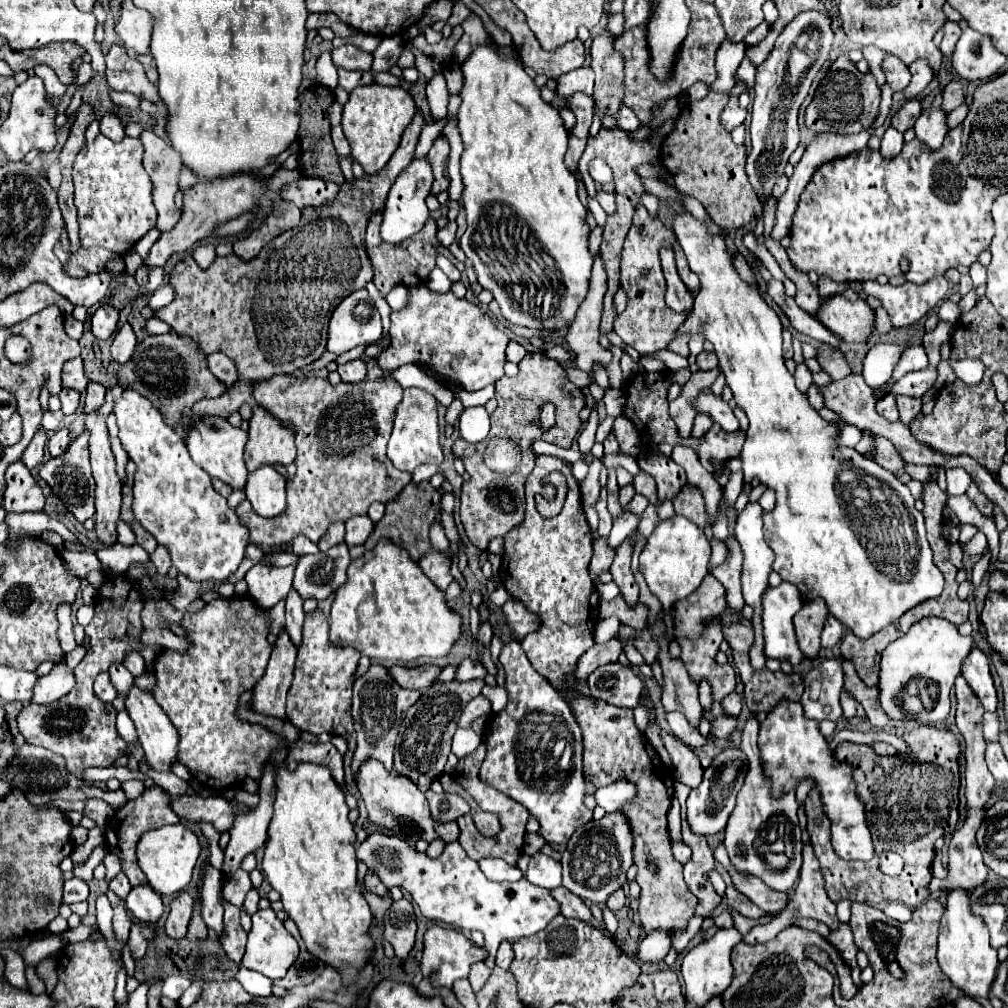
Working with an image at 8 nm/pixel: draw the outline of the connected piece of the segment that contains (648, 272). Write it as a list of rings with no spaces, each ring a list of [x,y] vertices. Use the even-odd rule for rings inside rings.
[[[638,204],[634,210],[632,228],[624,242],[622,268],[620,268],[620,282],[622,288],[626,290],[628,302],[624,312],[614,321],[613,330],[623,342],[632,346],[642,356],[666,348],[676,334],[676,328],[686,320],[686,314],[676,314],[664,302],[666,280],[662,276],[662,266],[660,266],[660,248],[668,248],[674,244],[676,238],[672,230],[666,228],[660,220],[652,218],[648,210],[642,204]]]

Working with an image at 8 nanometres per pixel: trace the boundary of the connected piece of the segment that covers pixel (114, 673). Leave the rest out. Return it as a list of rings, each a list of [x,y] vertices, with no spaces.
[[[114,662],[110,666],[110,680],[118,688],[118,698],[124,700],[124,692],[128,692],[128,686],[134,682],[134,676],[120,662]]]

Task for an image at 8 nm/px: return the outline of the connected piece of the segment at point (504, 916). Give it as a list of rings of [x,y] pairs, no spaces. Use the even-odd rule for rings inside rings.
[[[376,830],[364,842],[356,844],[356,854],[358,860],[364,862],[386,888],[400,886],[408,890],[414,902],[420,906],[424,918],[430,918],[434,922],[440,920],[452,928],[462,928],[470,932],[480,930],[486,938],[484,948],[490,952],[486,960],[490,968],[494,964],[500,942],[532,936],[544,930],[552,922],[552,918],[560,914],[560,902],[552,898],[550,890],[532,886],[526,878],[518,882],[488,880],[480,870],[478,862],[468,858],[458,842],[446,844],[440,858],[430,858],[404,842],[388,844],[388,834]],[[382,848],[386,848],[384,856]]]

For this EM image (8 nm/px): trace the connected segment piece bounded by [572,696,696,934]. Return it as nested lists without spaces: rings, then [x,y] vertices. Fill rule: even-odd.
[[[574,696],[574,714],[584,736],[584,772],[596,786],[608,786],[618,778],[634,780],[638,786],[636,802],[624,806],[628,822],[632,822],[634,842],[634,864],[638,866],[636,882],[642,888],[640,896],[640,922],[646,934],[656,928],[678,930],[684,928],[690,916],[694,916],[696,896],[690,894],[684,878],[682,864],[676,862],[666,830],[666,812],[674,796],[672,772],[662,764],[660,756],[636,728],[632,710],[608,706],[584,696]]]

